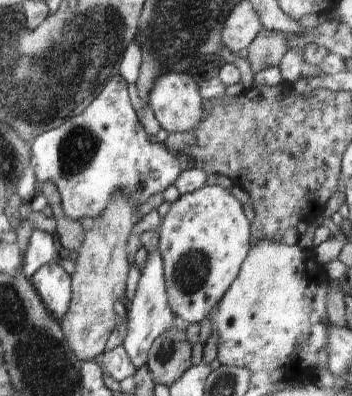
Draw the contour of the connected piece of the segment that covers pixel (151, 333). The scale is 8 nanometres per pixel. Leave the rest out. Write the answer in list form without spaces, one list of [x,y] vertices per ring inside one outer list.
[[[160,251],[148,252],[145,267],[140,270],[140,279],[137,283],[132,310],[127,313],[128,334],[126,335],[123,347],[126,349],[132,364],[138,370],[148,359],[148,351],[153,340],[167,329],[176,324],[176,318],[168,305],[168,295],[164,282],[164,263]]]

